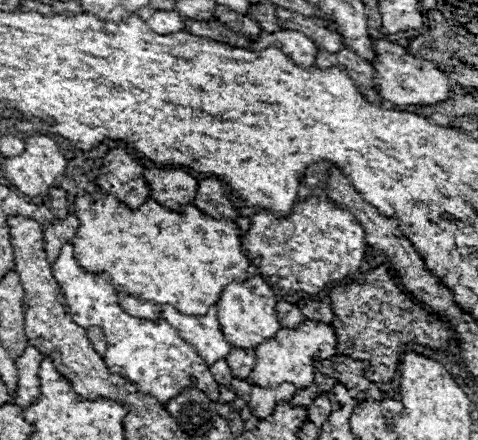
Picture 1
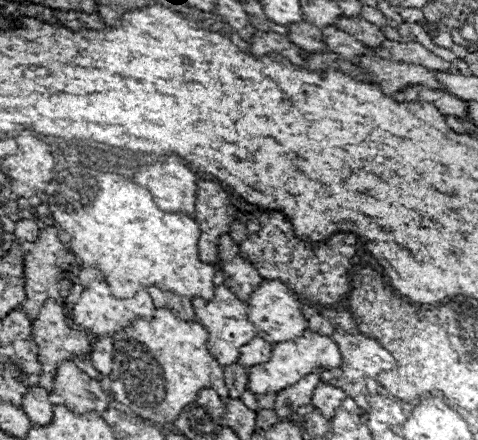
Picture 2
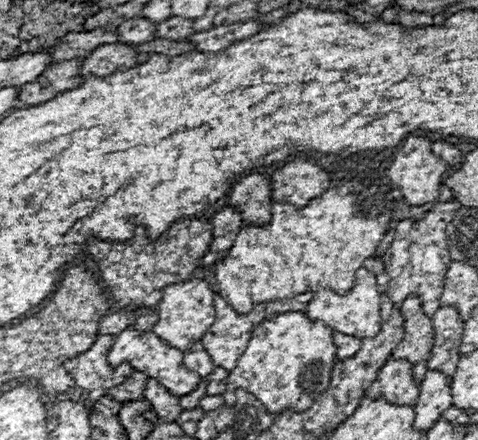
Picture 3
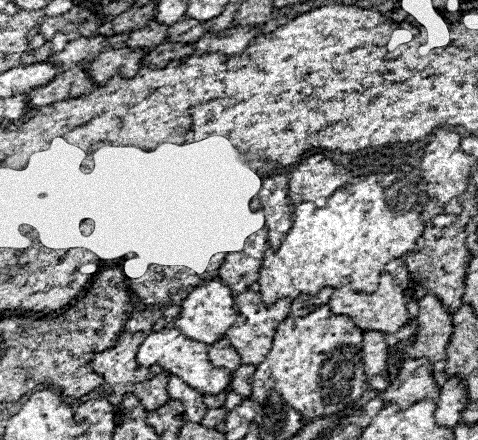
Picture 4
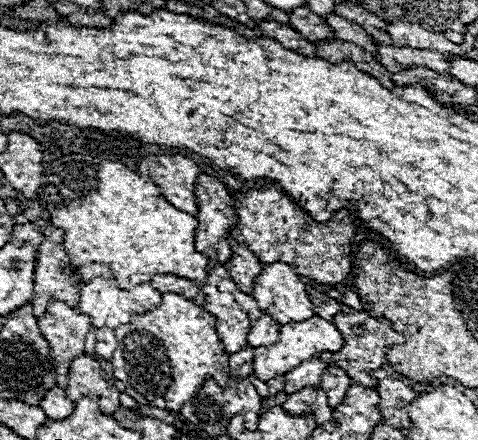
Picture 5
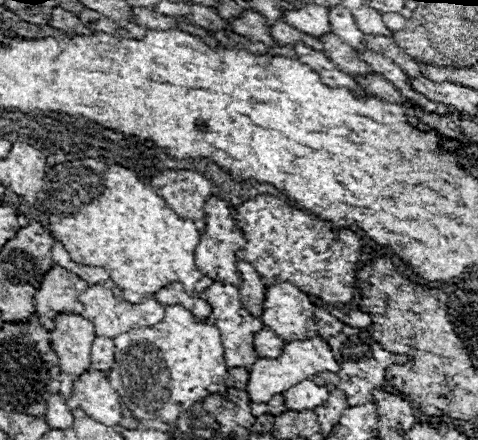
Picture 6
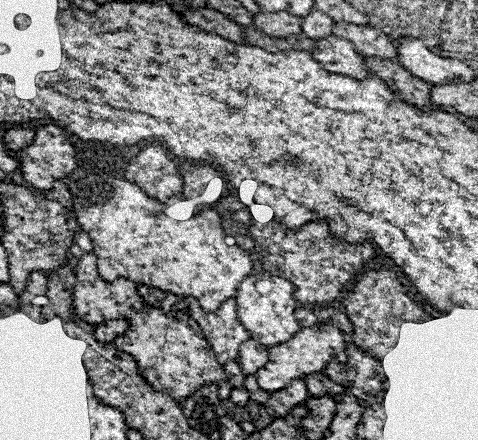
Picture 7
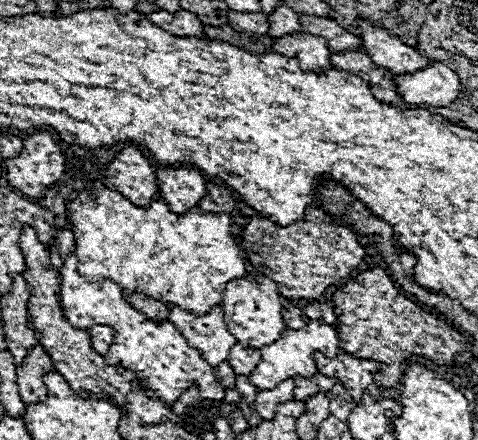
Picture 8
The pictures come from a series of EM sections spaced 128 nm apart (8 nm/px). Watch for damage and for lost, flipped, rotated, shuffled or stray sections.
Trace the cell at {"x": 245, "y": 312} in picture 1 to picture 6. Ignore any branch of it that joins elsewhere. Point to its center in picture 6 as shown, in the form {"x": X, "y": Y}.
{"x": 287, "y": 310}

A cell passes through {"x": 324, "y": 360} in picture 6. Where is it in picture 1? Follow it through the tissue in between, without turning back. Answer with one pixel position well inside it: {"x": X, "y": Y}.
{"x": 288, "y": 359}

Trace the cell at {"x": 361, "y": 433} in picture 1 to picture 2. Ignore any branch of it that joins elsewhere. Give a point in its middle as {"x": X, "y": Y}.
{"x": 383, "y": 414}

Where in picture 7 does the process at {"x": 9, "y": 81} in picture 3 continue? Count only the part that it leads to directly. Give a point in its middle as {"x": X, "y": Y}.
{"x": 413, "y": 54}

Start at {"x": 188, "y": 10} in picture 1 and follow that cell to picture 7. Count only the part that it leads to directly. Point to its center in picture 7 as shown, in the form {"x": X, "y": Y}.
{"x": 237, "y": 13}

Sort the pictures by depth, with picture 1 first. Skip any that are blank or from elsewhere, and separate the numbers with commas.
1, 8, 7, 3, 4, 2, 5, 6

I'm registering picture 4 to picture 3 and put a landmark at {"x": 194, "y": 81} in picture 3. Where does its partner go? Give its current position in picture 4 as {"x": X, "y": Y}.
{"x": 221, "y": 78}

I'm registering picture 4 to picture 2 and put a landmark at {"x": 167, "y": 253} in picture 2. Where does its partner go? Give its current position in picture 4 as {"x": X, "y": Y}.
{"x": 310, "y": 253}

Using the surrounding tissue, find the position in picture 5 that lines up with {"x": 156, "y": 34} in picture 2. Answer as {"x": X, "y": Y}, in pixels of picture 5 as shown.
{"x": 144, "y": 23}

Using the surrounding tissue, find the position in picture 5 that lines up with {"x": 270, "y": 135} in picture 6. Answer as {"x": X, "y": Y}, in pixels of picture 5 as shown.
{"x": 263, "y": 118}

